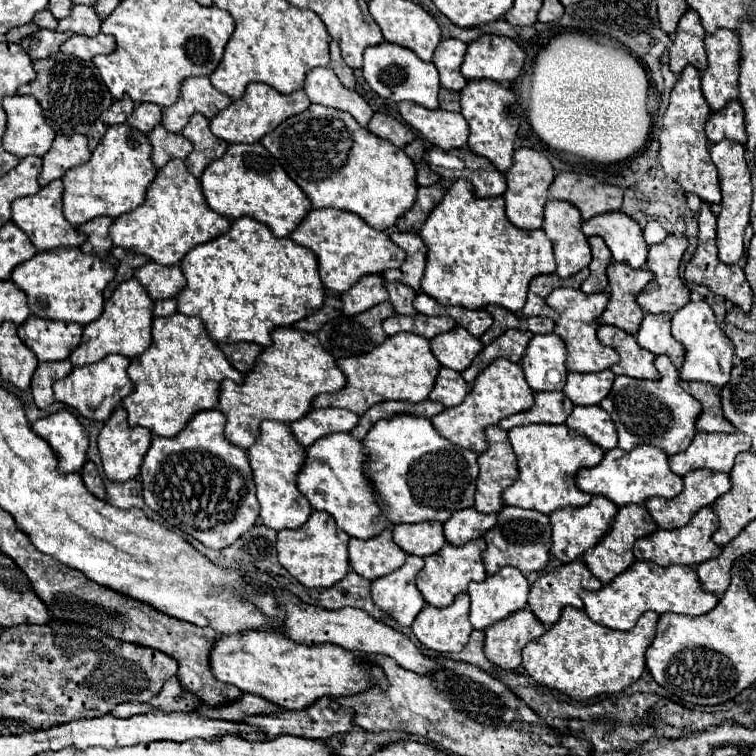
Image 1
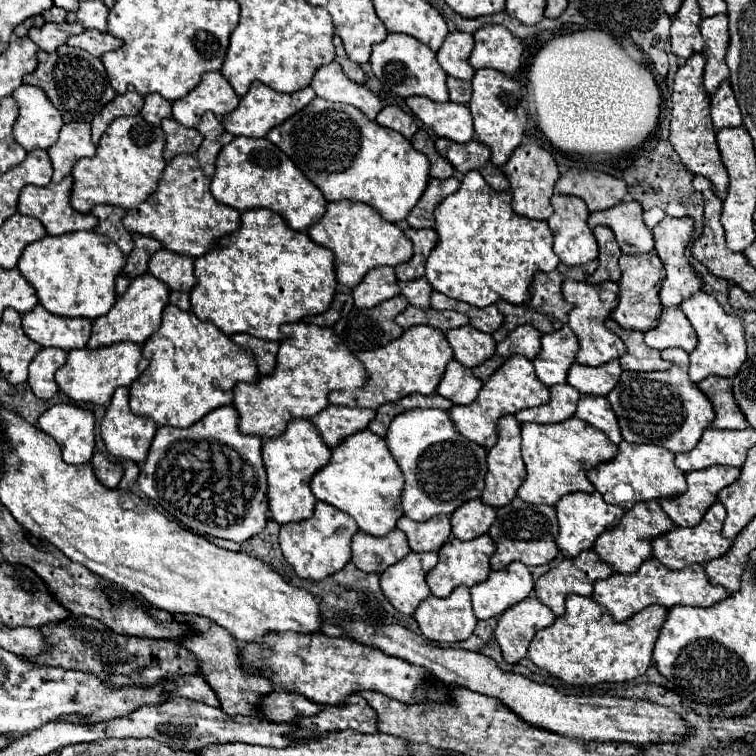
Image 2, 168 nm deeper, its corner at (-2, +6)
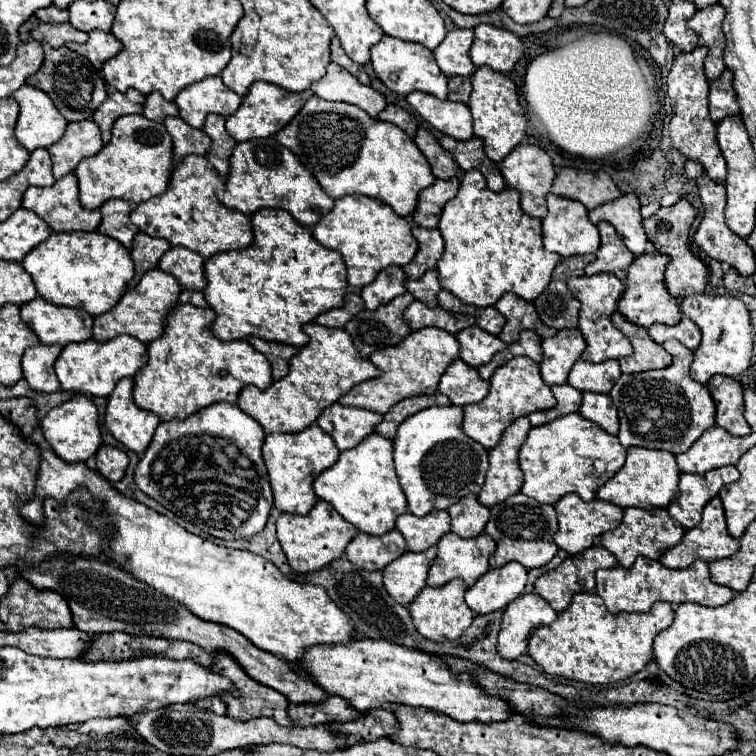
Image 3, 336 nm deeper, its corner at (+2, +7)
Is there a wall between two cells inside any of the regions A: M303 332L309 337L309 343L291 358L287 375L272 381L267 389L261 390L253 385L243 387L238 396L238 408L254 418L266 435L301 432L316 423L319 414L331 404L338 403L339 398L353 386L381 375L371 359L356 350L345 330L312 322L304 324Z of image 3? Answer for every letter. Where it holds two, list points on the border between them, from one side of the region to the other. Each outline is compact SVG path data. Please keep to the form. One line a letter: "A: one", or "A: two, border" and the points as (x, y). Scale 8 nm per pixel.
A: one

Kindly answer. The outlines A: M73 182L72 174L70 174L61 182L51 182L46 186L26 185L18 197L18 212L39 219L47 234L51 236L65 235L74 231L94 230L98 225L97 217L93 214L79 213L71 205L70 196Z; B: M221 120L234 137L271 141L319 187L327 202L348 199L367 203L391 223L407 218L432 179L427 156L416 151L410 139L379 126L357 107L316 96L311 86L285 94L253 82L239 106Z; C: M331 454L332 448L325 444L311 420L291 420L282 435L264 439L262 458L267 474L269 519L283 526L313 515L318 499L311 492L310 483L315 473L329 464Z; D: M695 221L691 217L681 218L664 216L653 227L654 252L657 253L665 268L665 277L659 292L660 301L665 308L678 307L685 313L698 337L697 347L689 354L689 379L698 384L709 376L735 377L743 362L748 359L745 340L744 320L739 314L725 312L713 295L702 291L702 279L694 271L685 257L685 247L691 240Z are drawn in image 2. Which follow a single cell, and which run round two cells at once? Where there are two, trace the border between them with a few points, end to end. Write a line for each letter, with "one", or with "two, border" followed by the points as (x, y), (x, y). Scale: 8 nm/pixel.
A: one
B: two, border (316, 96), (300, 110), (275, 126), (266, 137)
C: one
D: two, border (701, 290), (699, 289), (691, 294), (677, 306)

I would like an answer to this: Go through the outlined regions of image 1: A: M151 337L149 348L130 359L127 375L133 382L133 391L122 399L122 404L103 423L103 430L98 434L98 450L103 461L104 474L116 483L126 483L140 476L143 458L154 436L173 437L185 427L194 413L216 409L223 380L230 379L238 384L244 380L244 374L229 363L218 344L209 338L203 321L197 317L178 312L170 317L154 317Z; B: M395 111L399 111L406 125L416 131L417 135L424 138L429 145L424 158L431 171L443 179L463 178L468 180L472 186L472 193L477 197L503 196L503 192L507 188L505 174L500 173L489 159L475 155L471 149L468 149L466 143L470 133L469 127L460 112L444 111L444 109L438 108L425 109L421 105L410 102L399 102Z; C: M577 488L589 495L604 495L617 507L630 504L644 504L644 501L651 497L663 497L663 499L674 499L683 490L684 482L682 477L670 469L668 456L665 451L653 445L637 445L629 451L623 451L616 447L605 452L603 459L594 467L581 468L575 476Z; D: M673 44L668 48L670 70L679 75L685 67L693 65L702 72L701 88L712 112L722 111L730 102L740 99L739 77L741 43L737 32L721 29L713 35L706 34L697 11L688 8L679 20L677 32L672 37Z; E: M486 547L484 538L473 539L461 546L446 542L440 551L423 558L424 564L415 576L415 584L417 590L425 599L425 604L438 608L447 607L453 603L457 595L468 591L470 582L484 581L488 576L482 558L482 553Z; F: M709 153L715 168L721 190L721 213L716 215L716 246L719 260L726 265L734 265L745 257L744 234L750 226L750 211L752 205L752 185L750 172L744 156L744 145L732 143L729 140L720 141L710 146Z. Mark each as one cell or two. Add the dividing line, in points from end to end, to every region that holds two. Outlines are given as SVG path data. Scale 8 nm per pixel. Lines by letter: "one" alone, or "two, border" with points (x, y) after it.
A: two, border (122, 404), (121, 406), (127, 414), (127, 422), (131, 426), (146, 428), (153, 436)
B: two, border (466, 146), (451, 150), (443, 150), (434, 145), (429, 147)
C: one
D: two, border (706, 34), (703, 39), (703, 47), (707, 64), (702, 72)
E: one
F: one

